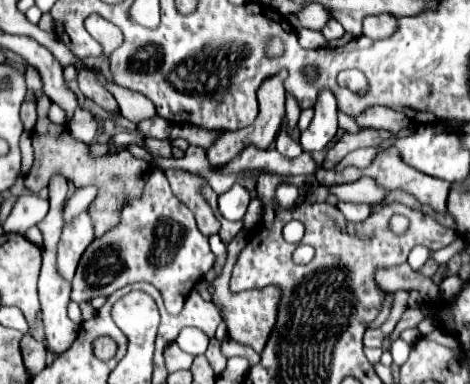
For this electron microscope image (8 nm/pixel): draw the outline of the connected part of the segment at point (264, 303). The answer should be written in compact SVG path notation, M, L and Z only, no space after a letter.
M242 230L233 238L227 246L228 257L223 270L213 281L213 303L221 309L221 315L225 319L227 325L227 335L241 343L241 345L249 345L255 353L261 353L273 327L275 327L275 319L277 319L277 309L279 309L279 301L281 301L281 289L275 285L263 287L263 289L251 289L251 291L241 291L241 293L231 293L229 291L230 275L237 261L237 257L248 241L247 233Z

